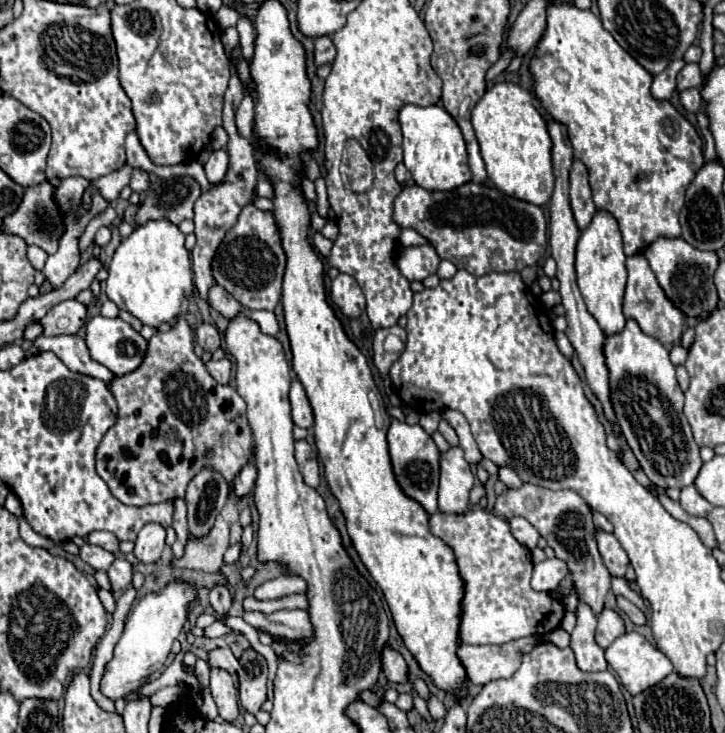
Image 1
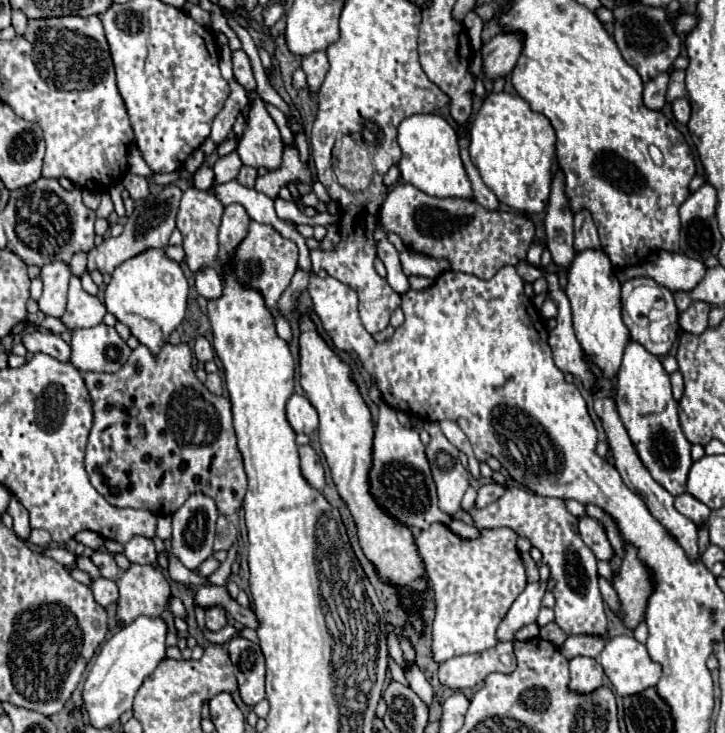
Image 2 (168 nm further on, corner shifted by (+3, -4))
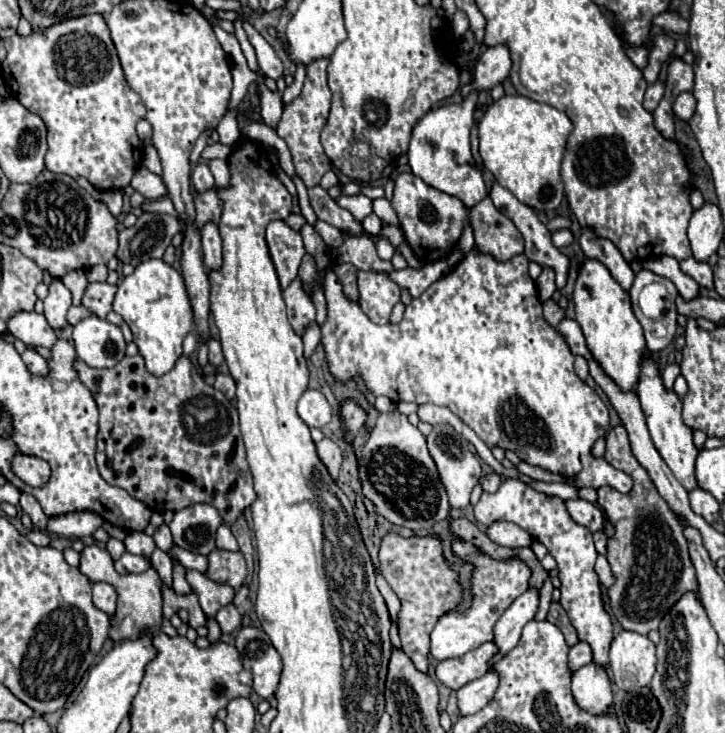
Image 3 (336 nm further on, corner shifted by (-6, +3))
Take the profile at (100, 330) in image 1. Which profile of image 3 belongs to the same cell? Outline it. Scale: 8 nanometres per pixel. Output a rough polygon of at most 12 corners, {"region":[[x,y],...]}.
{"region":[[97,316],[73,328],[79,360],[111,368],[125,358],[121,328]]}

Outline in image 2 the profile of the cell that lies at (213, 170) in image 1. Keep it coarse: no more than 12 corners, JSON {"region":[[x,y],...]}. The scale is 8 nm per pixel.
{"region":[[200,167],[194,173],[194,187],[210,189],[214,171]]}

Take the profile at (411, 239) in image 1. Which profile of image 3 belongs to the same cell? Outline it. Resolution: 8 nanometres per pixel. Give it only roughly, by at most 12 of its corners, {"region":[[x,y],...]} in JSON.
{"region":[[385,198],[373,200],[373,212],[383,222],[399,226],[393,206]]}

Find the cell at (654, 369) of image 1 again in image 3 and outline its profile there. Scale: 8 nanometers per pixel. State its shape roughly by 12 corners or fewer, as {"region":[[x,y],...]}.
{"region":[[645,354],[635,388],[651,440],[685,490],[697,488],[681,398]]}

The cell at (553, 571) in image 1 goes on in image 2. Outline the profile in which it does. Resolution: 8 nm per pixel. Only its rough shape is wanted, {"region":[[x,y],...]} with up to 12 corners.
{"region":[[530,583],[496,629],[496,641],[536,621],[546,583]]}

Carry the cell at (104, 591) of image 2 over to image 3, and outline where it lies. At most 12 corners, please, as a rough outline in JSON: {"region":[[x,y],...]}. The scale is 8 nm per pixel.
{"region":[[107,582],[93,584],[93,604],[115,612],[117,592]]}

